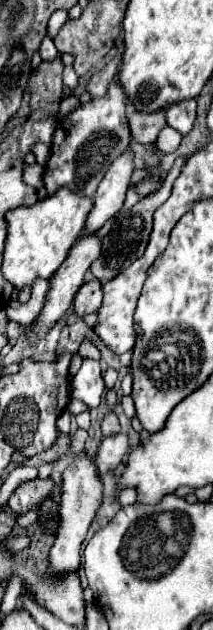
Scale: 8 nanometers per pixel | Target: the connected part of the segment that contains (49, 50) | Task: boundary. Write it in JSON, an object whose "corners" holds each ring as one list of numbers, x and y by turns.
{"corners":[[46,35,46,37,42,39,40,55,42,55,42,59,46,59,46,61,50,61,50,59,54,59,54,55,58,55,58,51,56,51,56,47,54,47,54,43,52,43,52,39,50,39,50,35]]}

